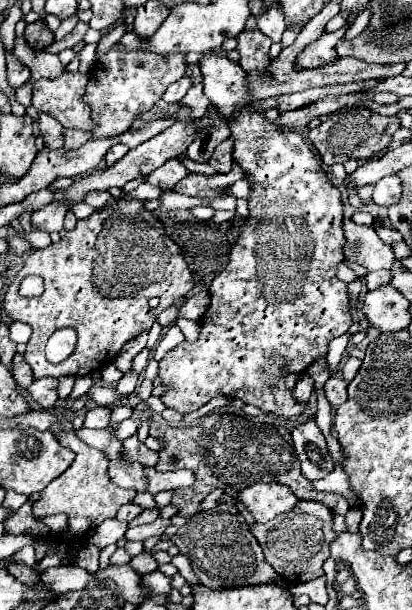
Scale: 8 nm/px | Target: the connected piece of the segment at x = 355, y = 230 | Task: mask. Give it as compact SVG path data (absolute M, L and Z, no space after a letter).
M349 217L343 219L345 227L345 247L343 253L347 261L355 261L363 265L367 271L377 271L377 269L391 269L395 255L391 251L391 245L383 243L373 227L357 225Z

